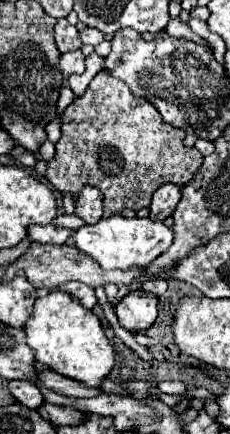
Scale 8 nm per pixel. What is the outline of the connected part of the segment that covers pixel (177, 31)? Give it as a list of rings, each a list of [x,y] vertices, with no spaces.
[[[171,19],[165,31],[167,31],[171,37],[185,37],[185,39],[191,39],[191,41],[195,41],[197,45],[203,45],[203,47],[207,47],[209,51],[213,51],[211,45],[209,45],[209,41],[205,41],[203,37],[199,37],[197,33],[193,33],[193,29],[191,29],[189,25],[183,25],[179,19]]]

